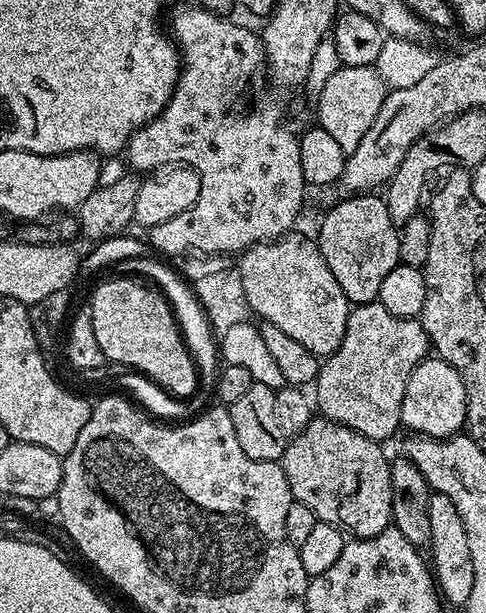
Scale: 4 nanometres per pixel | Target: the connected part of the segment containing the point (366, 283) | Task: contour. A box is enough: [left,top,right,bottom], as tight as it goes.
[318,195,400,306]

